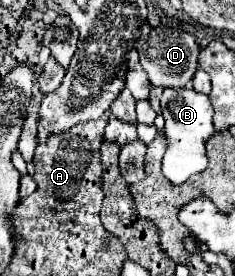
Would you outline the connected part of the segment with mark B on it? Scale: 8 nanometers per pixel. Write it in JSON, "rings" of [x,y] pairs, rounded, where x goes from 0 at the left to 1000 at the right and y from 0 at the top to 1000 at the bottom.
{"rings":[[[698,322],[681,359],[689,417],[706,431],[698,489],[715,504],[715,540],[689,576],[689,627],[740,663],[783,663],[826,627],[851,627],[877,612],[877,540],[868,518],[902,496],[911,453],[911,388],[894,373],[894,351],[868,337],[843,337],[826,322]]]}

